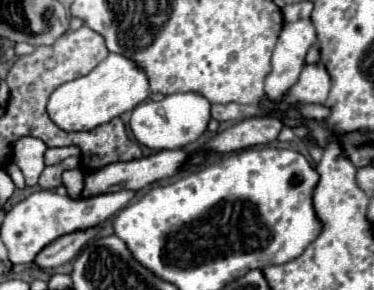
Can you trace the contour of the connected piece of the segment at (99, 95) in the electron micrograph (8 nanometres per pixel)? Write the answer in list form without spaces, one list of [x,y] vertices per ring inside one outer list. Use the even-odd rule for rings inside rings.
[[[108,54],[88,76],[70,80],[58,86],[48,100],[48,114],[52,122],[66,132],[92,130],[110,122],[112,118],[134,110],[150,96],[146,72],[130,58],[122,54]]]

